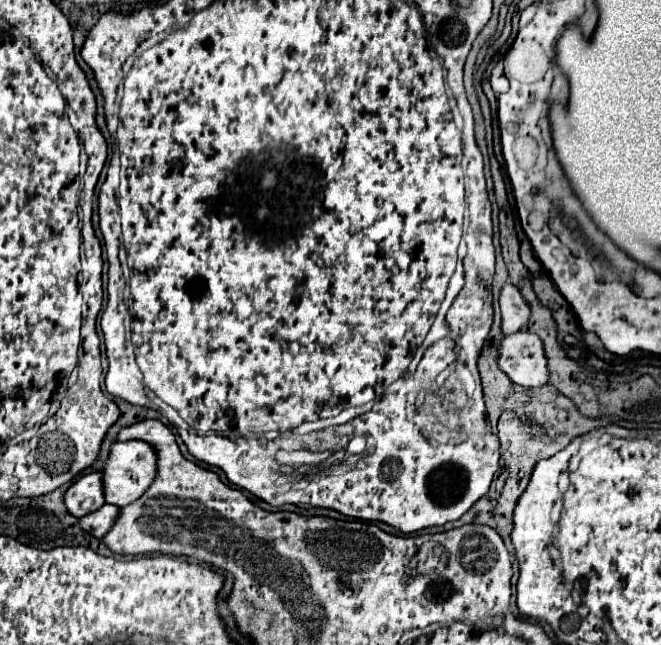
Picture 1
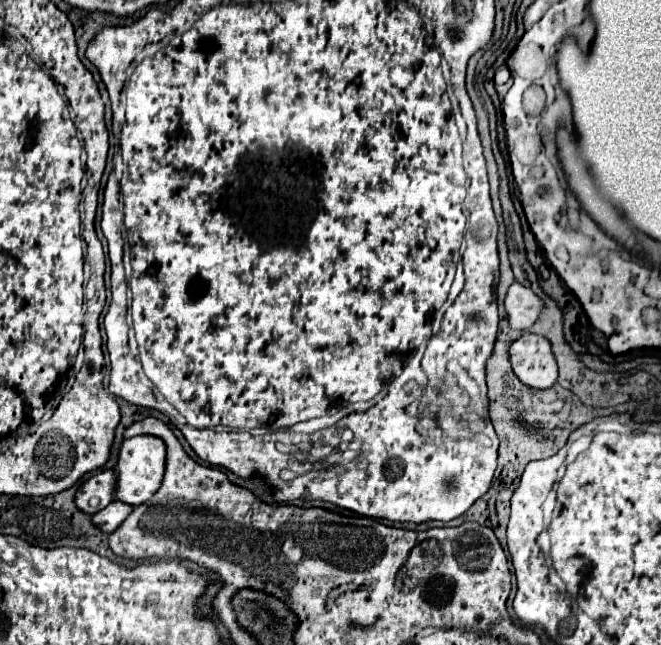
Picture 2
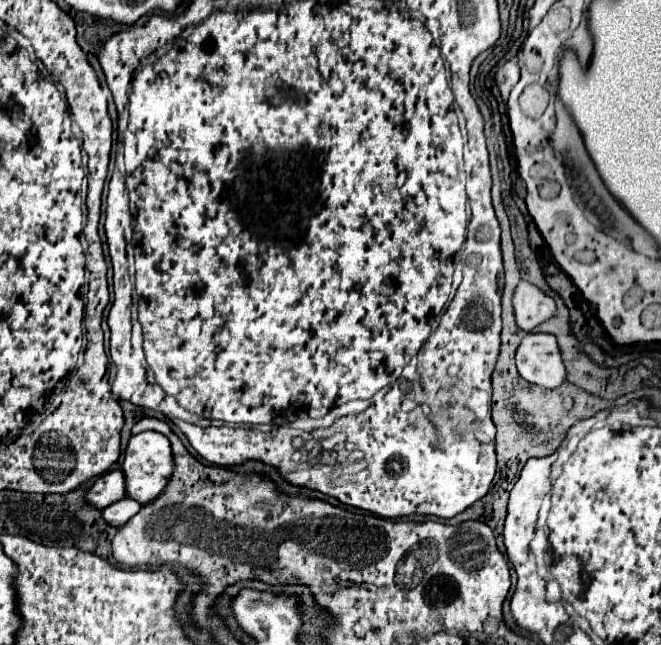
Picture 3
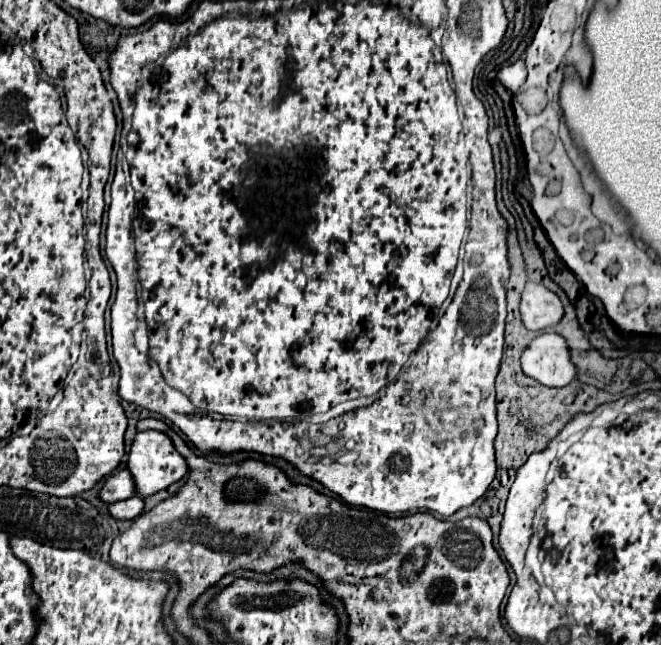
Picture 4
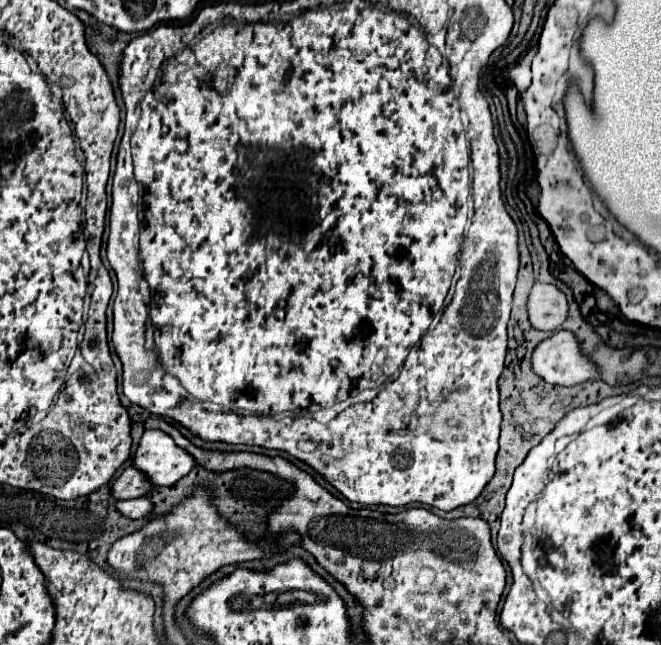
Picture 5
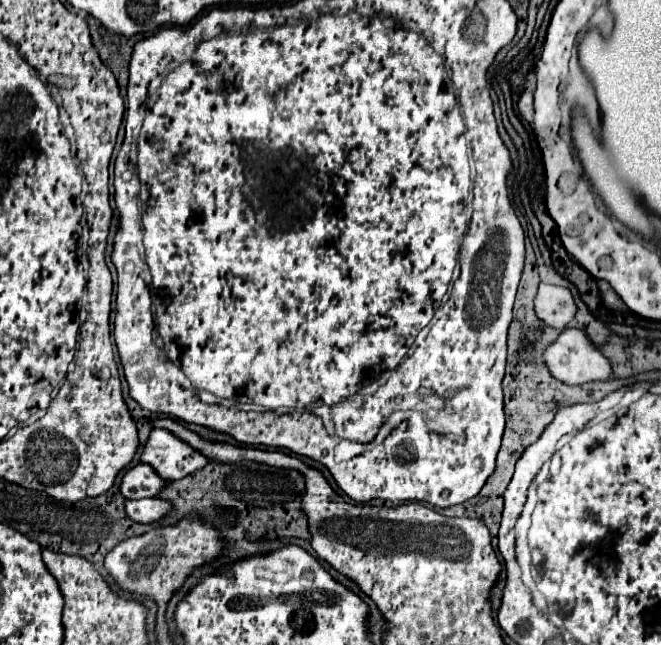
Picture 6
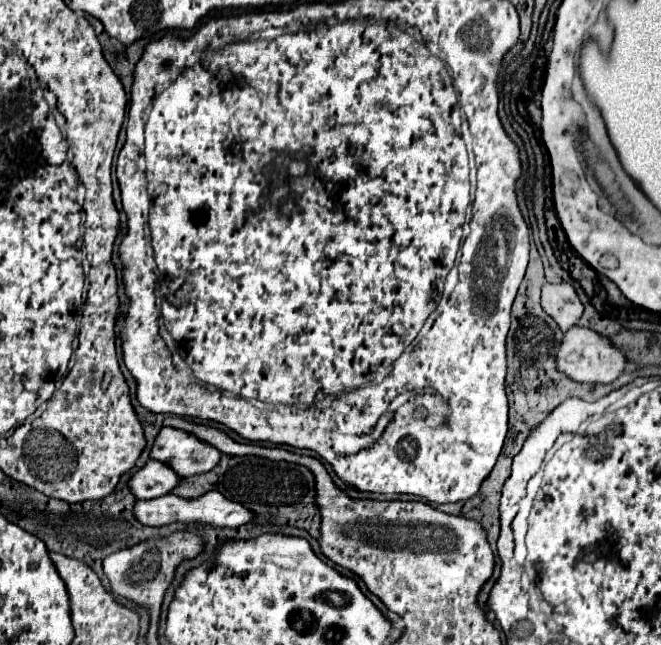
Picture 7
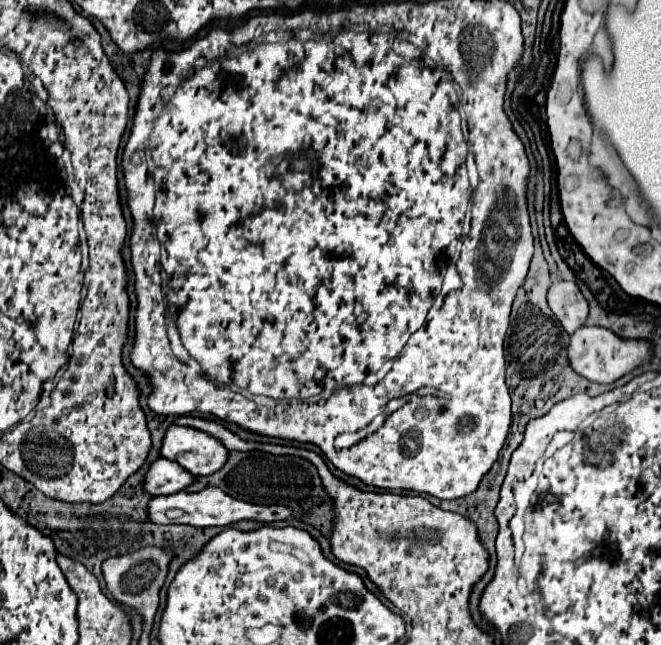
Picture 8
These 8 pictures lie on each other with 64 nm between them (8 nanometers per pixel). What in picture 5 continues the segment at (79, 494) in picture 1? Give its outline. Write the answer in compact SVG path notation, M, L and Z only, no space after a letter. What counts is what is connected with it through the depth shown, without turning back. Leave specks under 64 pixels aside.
M128 466L122 472L122 476L114 482L112 494L116 500L132 500L132 498L148 496L152 488L154 488L154 484L150 482L150 478L144 472L140 472L134 466Z

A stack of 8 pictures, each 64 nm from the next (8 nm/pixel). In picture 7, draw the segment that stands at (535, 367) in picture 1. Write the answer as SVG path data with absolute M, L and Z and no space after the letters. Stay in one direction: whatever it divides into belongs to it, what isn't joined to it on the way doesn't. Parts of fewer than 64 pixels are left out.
M576 326L576 328L570 328L568 334L564 336L564 342L556 352L556 362L558 362L558 370L566 372L576 382L612 384L624 372L628 358L624 354L624 350L614 346L608 336L592 332L590 328Z

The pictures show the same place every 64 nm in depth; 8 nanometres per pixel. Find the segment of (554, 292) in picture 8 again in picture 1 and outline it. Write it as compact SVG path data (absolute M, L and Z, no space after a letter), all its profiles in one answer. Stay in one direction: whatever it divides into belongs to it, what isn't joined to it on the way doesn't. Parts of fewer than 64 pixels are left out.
M506 284L500 292L500 310L502 310L502 332L514 334L530 322L530 304L520 294L514 284Z

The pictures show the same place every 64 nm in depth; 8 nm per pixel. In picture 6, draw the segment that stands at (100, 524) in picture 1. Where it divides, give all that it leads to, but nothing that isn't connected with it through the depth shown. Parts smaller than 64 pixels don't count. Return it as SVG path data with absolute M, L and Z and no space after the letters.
M142 498L142 500L128 500L126 512L132 520L140 524L160 522L168 512L172 512L174 504L164 498Z

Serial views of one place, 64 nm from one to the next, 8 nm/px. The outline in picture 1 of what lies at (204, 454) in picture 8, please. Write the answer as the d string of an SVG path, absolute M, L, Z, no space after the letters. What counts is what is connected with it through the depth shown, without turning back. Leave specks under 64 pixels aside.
M126 440L126 442L116 442L110 450L110 458L104 466L104 494L108 504L116 506L128 506L134 500L138 500L154 482L158 472L158 458L156 458L156 448L148 442L142 440Z

